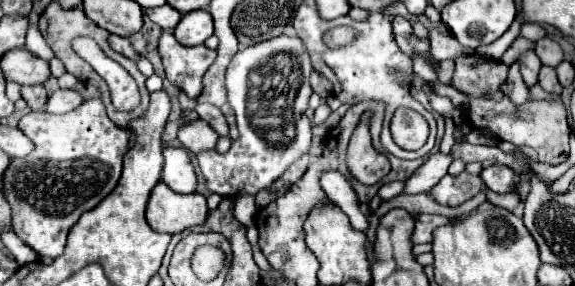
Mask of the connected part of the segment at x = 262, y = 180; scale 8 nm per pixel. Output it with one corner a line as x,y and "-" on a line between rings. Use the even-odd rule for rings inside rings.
277,35
235,53
227,67
227,93
241,135
225,155
219,155
215,149
197,155
199,169
207,179
207,189
211,193
223,197
241,197
247,193
257,195
283,175
285,167
293,163
293,157
301,157
309,151
311,121
305,111
313,93
309,85
311,73
313,65
309,53
303,41
295,35
-
255,69
269,71
269,81
263,75
261,87
255,87
249,81
249,73

